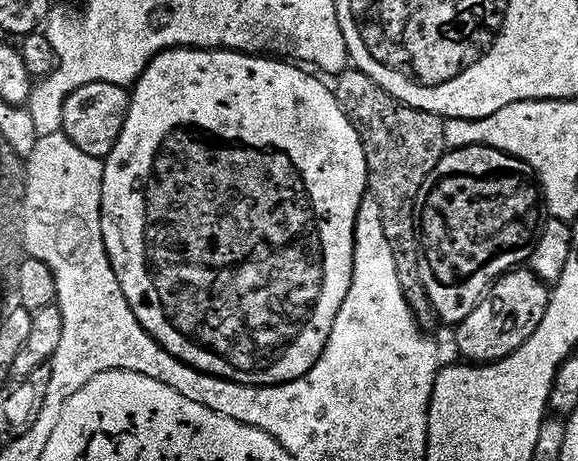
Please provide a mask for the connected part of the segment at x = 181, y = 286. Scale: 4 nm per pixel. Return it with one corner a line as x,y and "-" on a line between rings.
177,48
177,49
175,49
175,50
169,50
169,51
166,51
166,52
161,52
161,53
160,53
160,55
159,55
159,56
156,56
156,57
154,57
154,58
153,58
153,59
152,59
152,62
151,62
151,64
149,64
149,66
148,66
148,68
147,68
147,70
145,70
145,72
144,72
144,73
143,73
143,74
142,74
142,75
140,75
140,78
139,78
139,80
137,80
137,81
136,81
136,83
135,83
135,85
134,85
134,91
133,91
133,92
132,92
132,93
131,93
131,97
132,97
132,105
131,105
131,106
130,106
130,110
129,110
129,111
128,111
128,117
127,117
127,118
126,118
126,126
125,126
125,127
124,127
124,129
123,129
123,130
122,130
122,134
121,134
121,135
120,135
120,137
119,137
119,138
118,138
118,142
117,142
117,143
116,143
116,145
115,145
115,146
114,146
114,150
113,150
113,151
112,151
112,152
111,152
111,153
110,153
110,154
109,154
109,155
108,155
108,156
107,156
107,157
106,157
106,159
105,159
105,160
104,160
104,181
103,181
103,182
102,182
102,206
101,206
101,207
100,207
100,221
101,221
101,222
102,222
102,238
103,238
103,239
104,239
104,241
105,241
105,242
106,242
106,254
107,254
107,255
108,255
108,257
109,257
109,258
110,258
110,266
111,266
111,267
112,267
112,269
113,269
113,270
114,270
114,274
115,274
115,275
116,275
116,277
117,277
117,278
118,278
118,286
122,286
122,294
126,294
126,302
130,302
130,308
131,308
131,310
132,310
132,311
133,311
133,312
134,312
134,316
135,316
135,317
136,317
136,318
137,318
137,320
138,320
138,322
140,322
140,323
141,323
141,325
142,325
142,326
143,326
143,327
144,327
144,329
145,329
145,331
147,331
147,332
148,332
148,333
149,333
149,335
151,335
151,336
152,336
152,337
153,337
153,339
155,339
155,340
156,340
156,341
157,341
157,343
159,343
159,344
160,344
160,345
161,345
161,346
162,346
162,347
164,347
164,348
165,348
165,350
167,350
167,351
168,351
168,352
169,352
169,353
170,353
170,355
173,355
173,356
174,356
174,358
176,358
176,359
180,359
180,360
181,360
181,362
183,362
183,363
186,363
186,364
188,364
188,365
189,365
189,366
190,366
190,367
192,367
192,368
196,368
196,369
197,369
197,370
198,370
198,371
200,371
200,372
204,372
204,373
206,373
206,374
207,374
207,375
214,375
214,376
220,376
220,377
222,377
222,378
223,378
223,380
233,380
233,381
234,381
234,382
238,382
238,383
239,383
239,384
254,384
254,385
257,385
257,386
271,386
271,385
274,385
274,384
289,384
289,383
290,383
290,381
292,381
292,380
297,380
297,379
298,379
298,378
302,378
302,377
303,377
303,376
304,376
304,375
305,375
305,374
307,374
307,373
308,373
308,371
309,371
309,370
310,370
310,369
311,369
311,368
312,368
312,367
314,367
314,366
315,366
315,365
316,365
316,363
318,363
318,362
319,362
319,360
320,360
320,356
321,356
321,355
322,355
322,354
323,354
323,353
324,353
324,347
325,347
325,346
326,346
326,342
327,342
327,341
328,341
328,339
329,339
329,338
330,338
330,334
331,334
331,333
332,333
332,331
333,331
333,330
334,330
334,318
338,318
338,310
342,310
342,302
346,302
346,294
347,294
347,293
348,293
348,291
349,291
349,290
350,290
350,286
351,286
351,285
352,285
352,275
353,275
353,274
354,274
354,250
355,250
355,249
356,249
356,219
357,219
357,218
358,218
358,210
359,210
359,209
360,209
360,207
361,207
361,206
362,206
362,202
363,202
363,201
364,201
364,198
365,198
365,195
366,195
366,193
367,193
367,192
368,192
368,191
369,191
369,186
368,186
368,159
367,159
367,158
366,158
366,154
365,154
365,153
364,153
364,147
363,147
363,146
362,146
362,142
361,142
361,141
360,141
360,139
359,139
359,138
358,138
358,134
357,134
357,133
356,133
356,130
355,130
355,128
354,128
354,126
353,126
353,125
352,125
352,124
351,124
351,122
350,122
350,118
348,118
348,117
347,117
347,115
346,115
346,114
345,114
345,113
344,113
344,110
343,110
343,107
342,107
342,105
340,105
340,103
339,103
339,101
338,101
338,100
337,100
337,99
336,99
336,93
335,93
335,91
333,91
333,89
332,89
332,88
331,88
331,87
329,87
329,85
328,85
328,88
327,88
327,86
326,86
326,85
324,85
324,84
323,84
323,82
322,82
322,81
320,81
320,80
319,80
319,78
320,78
320,79
321,79
321,77
320,77
320,76
319,76
319,75
316,75
316,76
317,76
317,77
316,77
316,76
311,76
311,74
310,74
310,73
308,73
308,72
303,72
303,70
304,70
304,71
308,71
308,70
305,70
305,69
304,69
304,68
303,68
303,67
300,67
300,66
297,66
297,65
296,65
296,64
295,64
295,63
292,63
292,62
285,62
285,61
284,61
284,60
283,60
283,59
280,59
280,58
265,58
265,57
264,57
264,56
263,56
263,55
260,55
260,54
245,54
245,53
242,53
242,52
230,52
230,51
227,51
227,50
193,50
193,49
191,49
191,48

